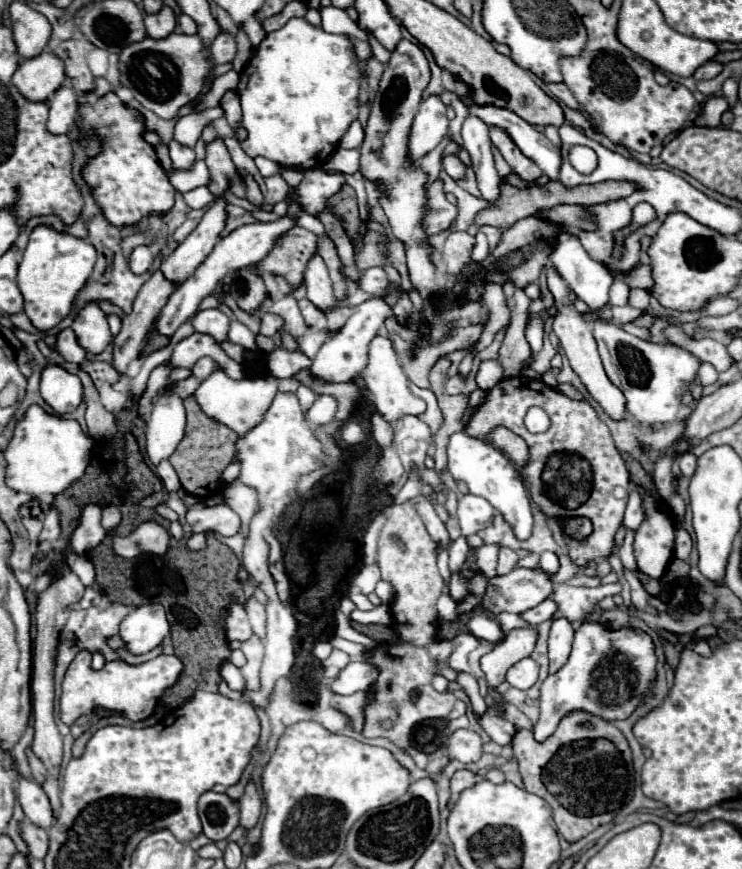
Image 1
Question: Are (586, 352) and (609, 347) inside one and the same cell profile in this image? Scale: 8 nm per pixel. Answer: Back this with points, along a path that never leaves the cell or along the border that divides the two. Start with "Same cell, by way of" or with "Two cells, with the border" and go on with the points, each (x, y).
Two cells, with the border (591, 323), (594, 339), (596, 339), (606, 375), (622, 391), (626, 398), (625, 408), (628, 417)

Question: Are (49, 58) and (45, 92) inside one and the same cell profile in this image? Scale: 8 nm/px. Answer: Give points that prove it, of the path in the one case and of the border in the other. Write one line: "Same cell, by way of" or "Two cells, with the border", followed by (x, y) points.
Same cell, by way of (44, 76)

